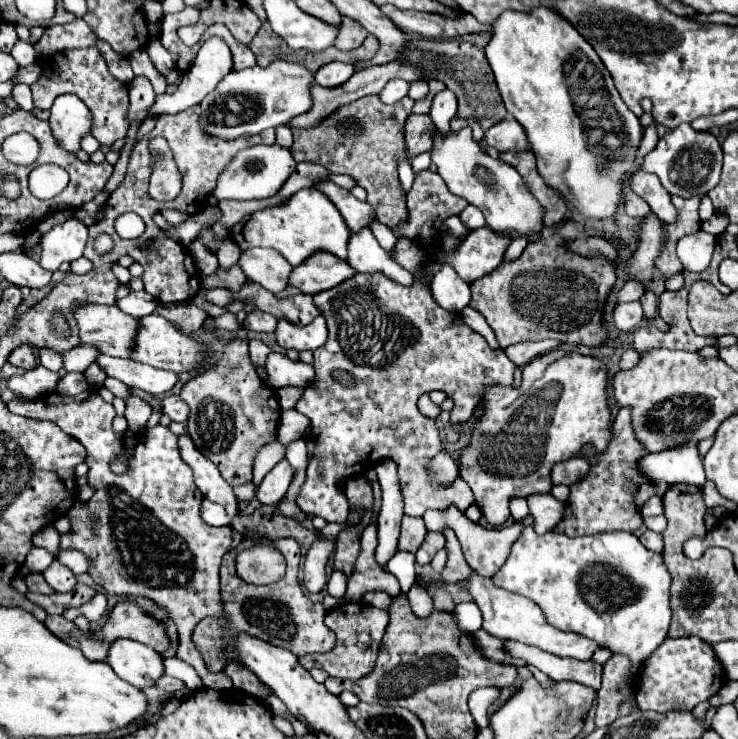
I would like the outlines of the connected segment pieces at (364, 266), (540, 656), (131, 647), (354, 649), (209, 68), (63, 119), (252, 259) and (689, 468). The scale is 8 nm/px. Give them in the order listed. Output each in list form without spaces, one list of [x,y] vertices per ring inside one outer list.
[[[369,229],[351,235],[349,241],[349,265],[359,273],[381,273],[401,285],[413,285],[415,279],[401,265],[393,263],[393,259],[379,247],[377,239]]]
[[[507,641],[507,649],[513,657],[525,659],[527,665],[541,669],[553,681],[577,681],[599,691],[601,687],[601,665],[595,661],[579,661],[569,657],[557,657],[541,651],[539,647],[523,645],[517,641]]]
[[[117,639],[109,649],[107,663],[121,679],[139,689],[155,687],[157,679],[165,675],[161,653],[131,639]]]
[[[341,603],[339,607],[331,609],[325,615],[325,625],[335,633],[335,647],[333,647],[333,651],[301,657],[299,663],[305,669],[321,667],[331,677],[351,677],[351,679],[365,677],[375,667],[377,651],[379,651],[379,645],[381,645],[381,639],[383,639],[387,623],[389,623],[389,613],[387,611],[375,609],[375,607],[365,605],[365,603]]]
[[[211,37],[209,41],[203,43],[203,47],[199,49],[195,61],[193,61],[193,67],[189,67],[189,71],[183,75],[177,91],[173,95],[169,93],[163,93],[157,97],[155,105],[151,107],[151,115],[163,115],[163,113],[179,113],[179,111],[185,111],[189,107],[195,107],[203,101],[203,97],[207,93],[213,91],[213,87],[233,69],[233,55],[231,55],[231,49],[221,41],[221,39],[215,39]]]
[[[59,95],[51,107],[49,123],[57,143],[75,153],[81,137],[91,131],[91,113],[77,95]]]
[[[261,247],[243,251],[239,265],[249,281],[259,283],[271,293],[281,293],[289,285],[289,271],[293,269],[277,251]]]
[[[683,443],[681,447],[651,453],[649,457],[639,461],[639,469],[645,471],[649,479],[665,481],[669,485],[671,483],[697,483],[697,487],[705,485],[705,471],[697,443]]]

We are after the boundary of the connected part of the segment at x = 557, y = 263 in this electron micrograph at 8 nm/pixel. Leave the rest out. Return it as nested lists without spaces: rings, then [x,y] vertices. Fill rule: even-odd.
[[[567,221],[561,229],[543,227],[537,241],[529,243],[515,261],[503,261],[495,271],[471,283],[473,297],[469,307],[473,307],[485,317],[501,349],[523,341],[541,341],[541,339],[557,339],[561,343],[571,343],[571,345],[581,343],[587,347],[599,347],[607,341],[603,309],[609,291],[615,287],[617,277],[609,261],[601,257],[581,257],[577,253],[571,253],[569,243],[575,237],[585,237],[583,225],[577,221]]]

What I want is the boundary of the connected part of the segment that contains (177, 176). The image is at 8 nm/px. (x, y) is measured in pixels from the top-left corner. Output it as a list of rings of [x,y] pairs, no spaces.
[[[153,171],[149,195],[155,201],[171,201],[181,191],[181,173],[179,171]]]

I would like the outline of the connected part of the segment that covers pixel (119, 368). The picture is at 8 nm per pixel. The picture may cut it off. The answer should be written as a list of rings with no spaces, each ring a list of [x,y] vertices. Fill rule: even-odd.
[[[99,355],[97,363],[101,369],[119,381],[123,381],[131,389],[141,389],[151,395],[161,395],[169,393],[175,383],[179,381],[179,375],[173,371],[163,371],[163,369],[153,369],[149,365],[137,363],[133,359],[117,359],[109,355]]]

